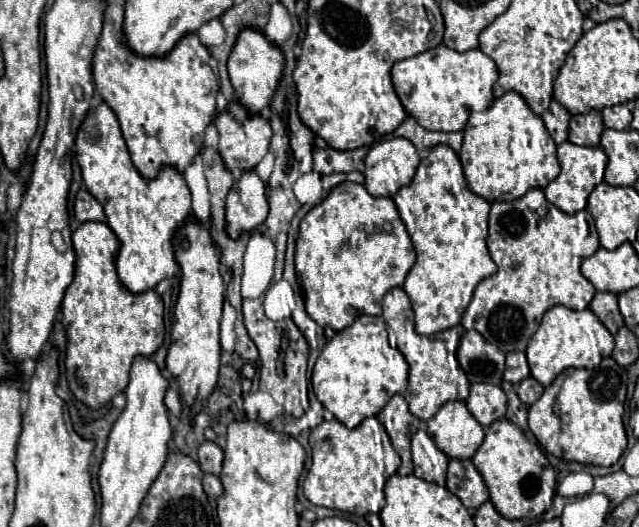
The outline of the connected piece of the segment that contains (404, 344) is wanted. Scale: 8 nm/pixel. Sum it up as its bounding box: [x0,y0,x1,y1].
[382,287,470,421]

